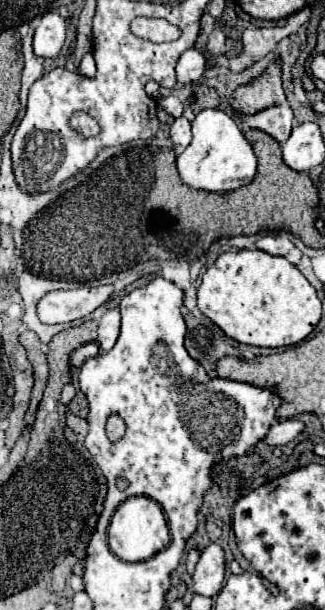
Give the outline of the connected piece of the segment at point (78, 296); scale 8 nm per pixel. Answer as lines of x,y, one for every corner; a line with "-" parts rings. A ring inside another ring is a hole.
78,287
48,291
36,305
36,315
42,323
70,323
90,315
108,301
114,287

